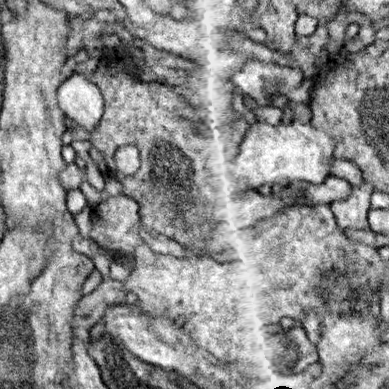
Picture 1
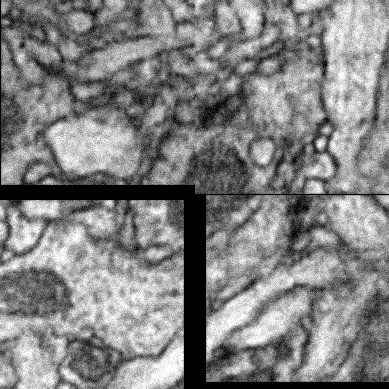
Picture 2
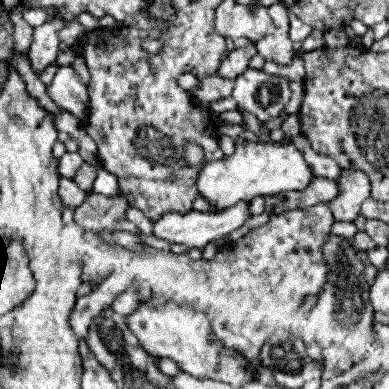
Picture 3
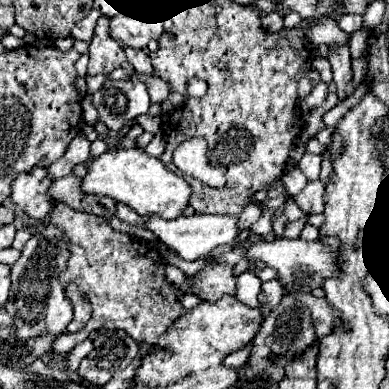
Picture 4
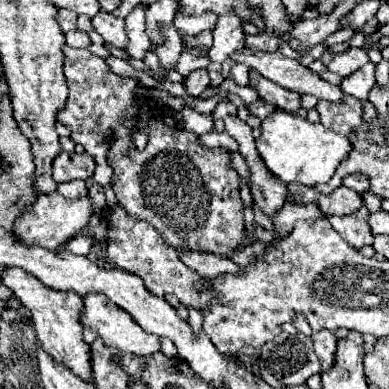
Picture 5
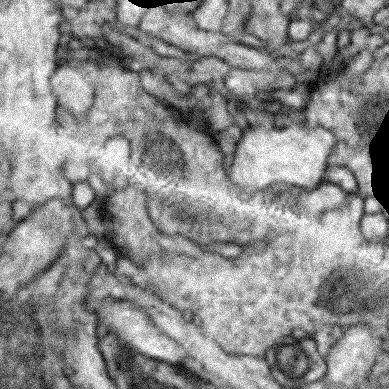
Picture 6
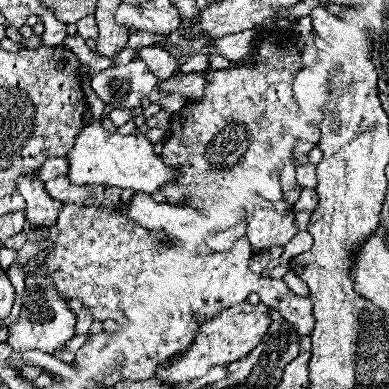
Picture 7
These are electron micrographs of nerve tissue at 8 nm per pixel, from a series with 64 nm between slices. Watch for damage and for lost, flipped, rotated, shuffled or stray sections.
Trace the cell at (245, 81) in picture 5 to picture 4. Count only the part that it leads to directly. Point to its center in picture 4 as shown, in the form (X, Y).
(119, 102)

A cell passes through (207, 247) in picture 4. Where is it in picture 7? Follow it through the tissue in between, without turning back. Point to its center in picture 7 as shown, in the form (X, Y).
(184, 224)

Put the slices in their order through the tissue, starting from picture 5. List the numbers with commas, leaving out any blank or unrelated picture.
5, 2, 6, 1, 7, 3, 4

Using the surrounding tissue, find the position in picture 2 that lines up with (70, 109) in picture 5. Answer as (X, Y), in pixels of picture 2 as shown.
(318, 108)

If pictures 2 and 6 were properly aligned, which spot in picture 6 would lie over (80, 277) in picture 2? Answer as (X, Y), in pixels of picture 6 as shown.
(305, 275)

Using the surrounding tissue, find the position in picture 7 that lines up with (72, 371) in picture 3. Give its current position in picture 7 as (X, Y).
(318, 375)

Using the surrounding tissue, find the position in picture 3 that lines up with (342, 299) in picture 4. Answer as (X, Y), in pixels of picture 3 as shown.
(53, 302)

